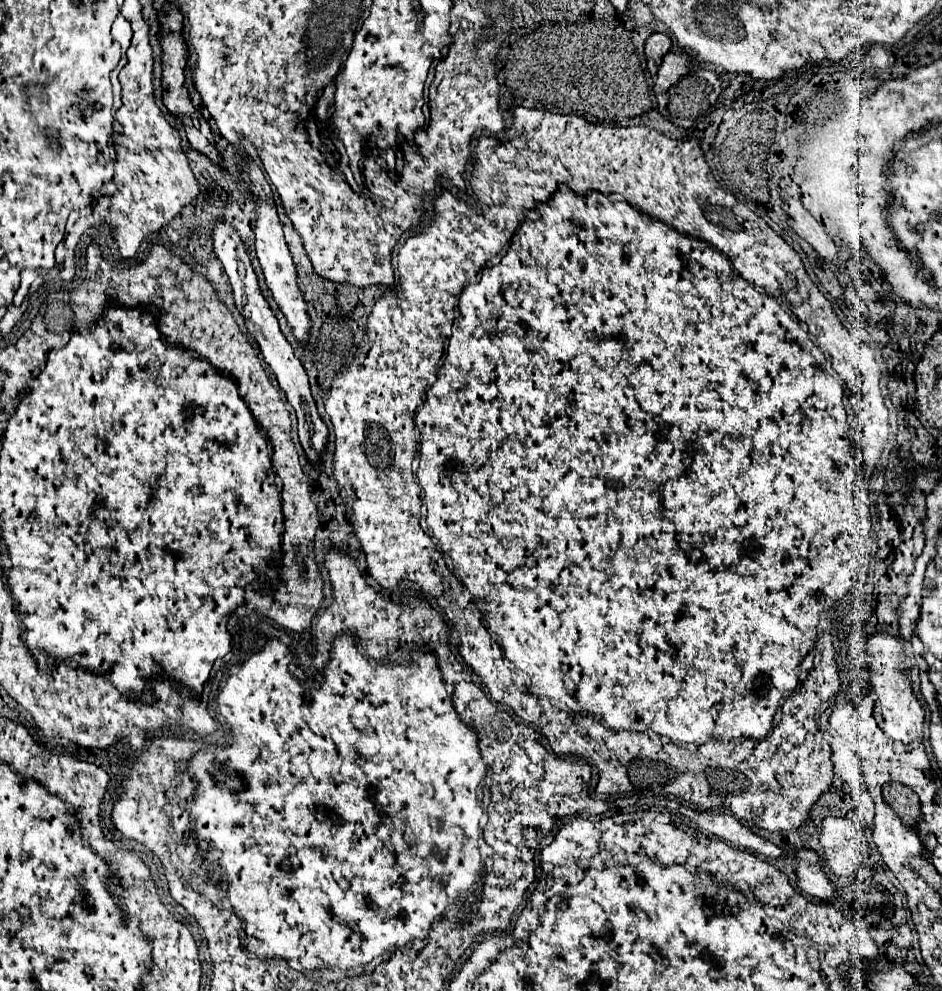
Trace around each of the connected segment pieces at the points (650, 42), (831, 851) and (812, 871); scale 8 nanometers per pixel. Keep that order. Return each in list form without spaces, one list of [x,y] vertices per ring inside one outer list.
[[[652,34],[646,40],[646,64],[648,64],[648,74],[654,76],[658,72],[658,66],[662,62],[662,56],[670,50],[672,40],[666,34]]]
[[[824,818],[820,844],[826,848],[826,866],[838,876],[854,876],[868,854],[864,828],[848,818]]]
[[[802,848],[798,852],[796,872],[798,872],[798,886],[806,894],[816,896],[820,900],[828,900],[828,898],[836,896],[836,888],[832,886],[830,878],[826,876],[822,860],[820,860],[820,856],[816,852]]]

